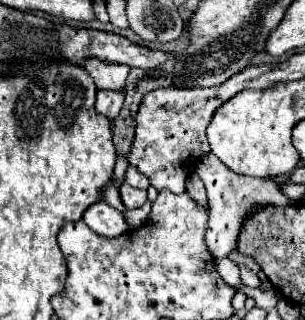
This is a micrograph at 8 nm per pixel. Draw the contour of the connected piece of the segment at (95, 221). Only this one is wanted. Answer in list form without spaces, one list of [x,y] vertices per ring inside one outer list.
[[[99,201],[97,205],[91,205],[85,211],[83,221],[87,223],[87,227],[91,227],[101,237],[121,237],[129,229],[123,213],[113,209],[105,201]]]

